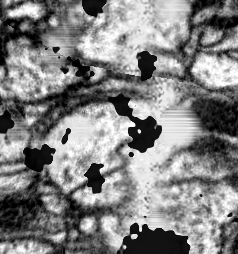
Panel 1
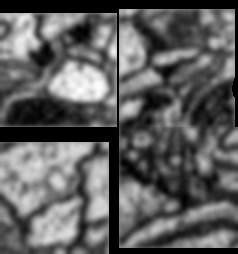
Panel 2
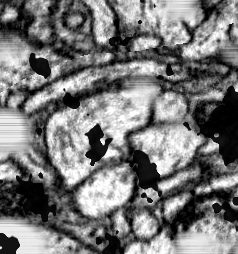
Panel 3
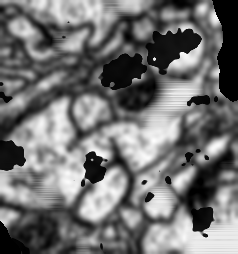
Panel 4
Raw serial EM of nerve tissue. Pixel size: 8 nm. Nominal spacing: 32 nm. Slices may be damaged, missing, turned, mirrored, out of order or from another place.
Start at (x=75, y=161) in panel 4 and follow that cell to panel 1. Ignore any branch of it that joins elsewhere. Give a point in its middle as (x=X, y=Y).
(x=77, y=151)

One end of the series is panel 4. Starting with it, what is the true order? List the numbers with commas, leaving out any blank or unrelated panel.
4, 3, 2, 1

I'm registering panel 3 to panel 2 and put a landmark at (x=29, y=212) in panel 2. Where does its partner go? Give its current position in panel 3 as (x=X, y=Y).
(x=80, y=179)

